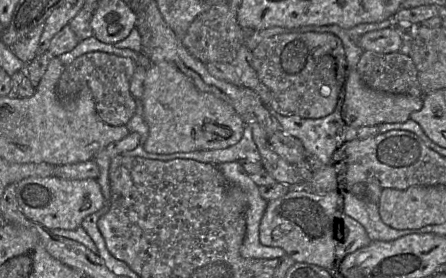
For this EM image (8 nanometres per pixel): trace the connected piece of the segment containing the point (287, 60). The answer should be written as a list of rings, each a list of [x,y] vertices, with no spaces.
[[[284,33],[261,41],[252,51],[252,67],[269,90],[269,109],[282,116],[321,118],[330,114],[347,78],[342,41],[331,33]]]

